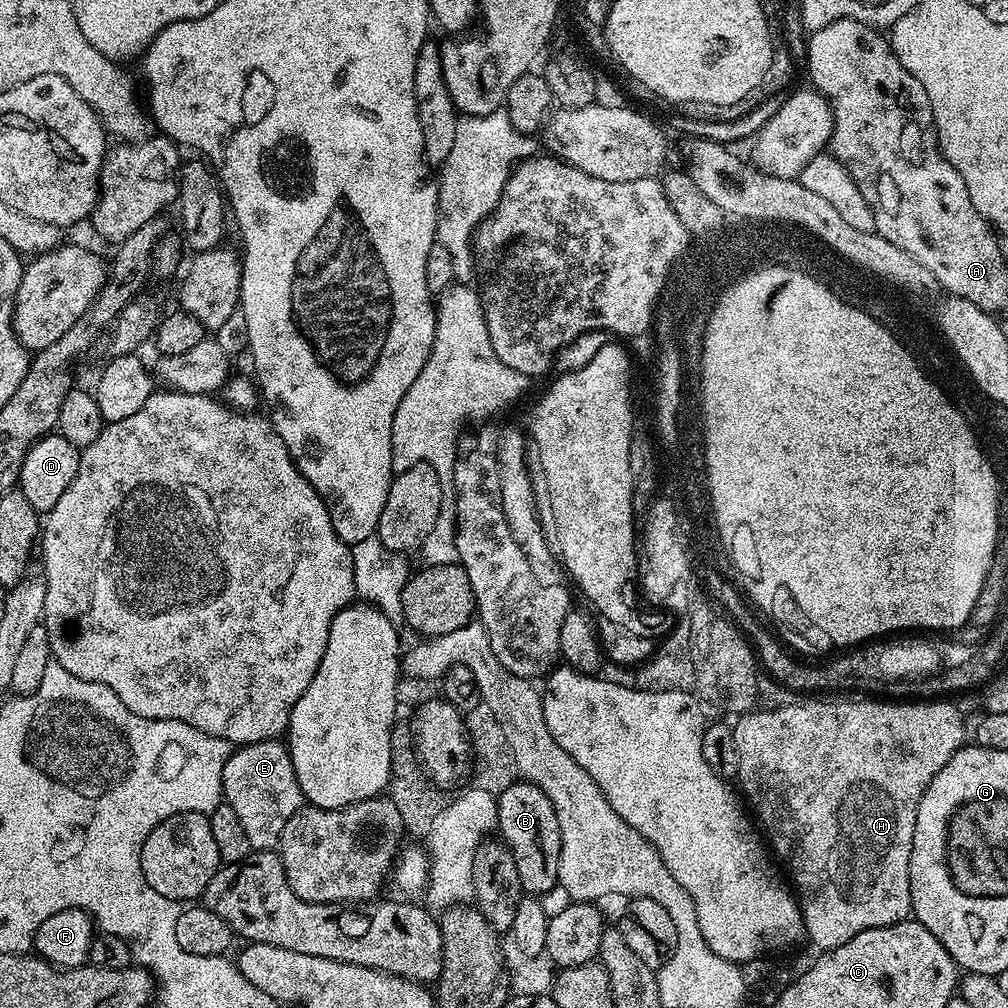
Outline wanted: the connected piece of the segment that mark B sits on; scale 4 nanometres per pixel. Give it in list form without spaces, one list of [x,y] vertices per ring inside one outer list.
[[[515,782],[508,789],[496,796],[497,820],[499,839],[510,850],[514,858],[514,866],[518,866],[518,878],[522,882],[525,893],[533,897],[543,897],[543,892],[548,892],[559,885],[558,858],[562,854],[562,834],[558,830],[558,814],[554,814],[554,806],[550,798],[536,784]]]

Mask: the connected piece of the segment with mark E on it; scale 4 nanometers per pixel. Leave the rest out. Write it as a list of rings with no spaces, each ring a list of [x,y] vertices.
[[[263,740],[237,747],[222,766],[223,803],[230,805],[242,821],[253,850],[272,850],[279,845],[286,822],[305,803],[287,743]]]

